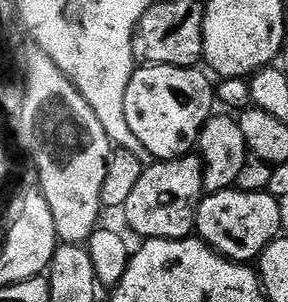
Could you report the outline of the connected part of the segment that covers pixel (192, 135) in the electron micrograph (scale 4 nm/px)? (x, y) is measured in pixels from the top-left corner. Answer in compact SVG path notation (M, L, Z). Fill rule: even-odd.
M140 65L133 70L130 85L126 85L126 97L122 100L122 113L126 117L127 134L133 135L152 154L153 160L178 159L199 144L200 131L214 111L214 83L201 71L196 67L170 65Z

